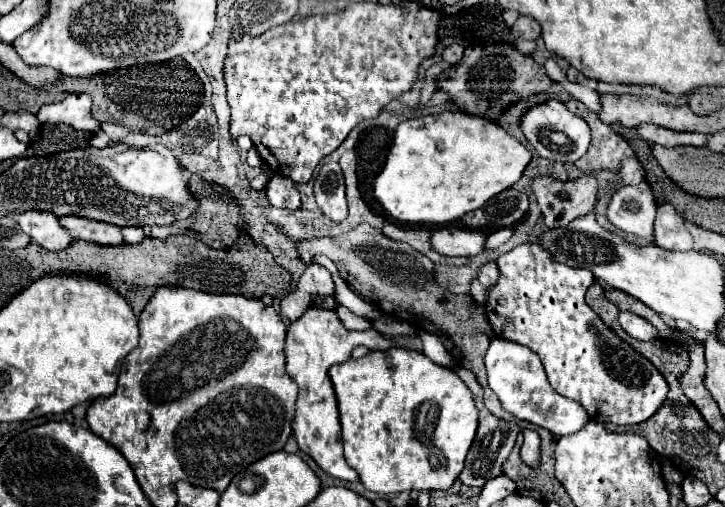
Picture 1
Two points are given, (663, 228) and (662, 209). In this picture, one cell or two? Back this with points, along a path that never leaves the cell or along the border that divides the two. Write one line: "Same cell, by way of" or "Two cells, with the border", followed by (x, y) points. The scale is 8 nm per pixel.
Same cell, by way of (666, 219)

